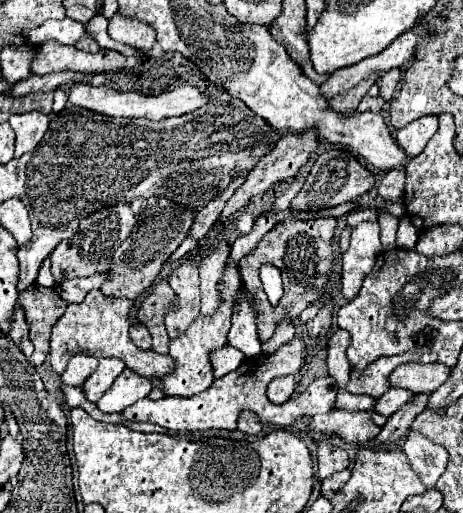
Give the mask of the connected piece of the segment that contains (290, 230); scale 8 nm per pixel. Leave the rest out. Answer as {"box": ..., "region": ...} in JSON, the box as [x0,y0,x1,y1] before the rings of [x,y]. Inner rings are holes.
{"box":[240,218,336,342],"region":[[[288,218],[280,224],[276,224],[262,240],[260,244],[240,260],[242,268],[242,286],[248,296],[252,296],[256,306],[256,326],[258,326],[258,338],[264,342],[272,336],[276,330],[276,324],[282,318],[292,316],[298,318],[300,312],[318,302],[324,296],[324,288],[328,284],[328,274],[334,266],[334,232],[336,232],[336,220],[334,218],[316,218],[316,220],[298,220]],[[262,264],[274,264],[282,272],[284,280],[284,296],[278,302],[278,306],[270,306],[268,298],[262,290],[258,270]]]}

